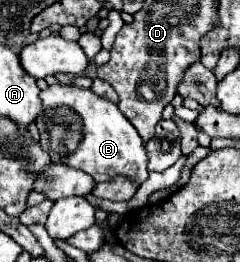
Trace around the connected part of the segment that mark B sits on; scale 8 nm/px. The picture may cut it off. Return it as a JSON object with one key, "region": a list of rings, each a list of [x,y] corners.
{"region":[[[51,85],[41,91],[41,101],[43,111],[37,117],[41,147],[55,163],[69,163],[69,167],[89,173],[95,181],[111,181],[115,175],[123,175],[141,185],[147,179],[145,143],[115,103],[95,95],[91,89],[71,85]]]}

